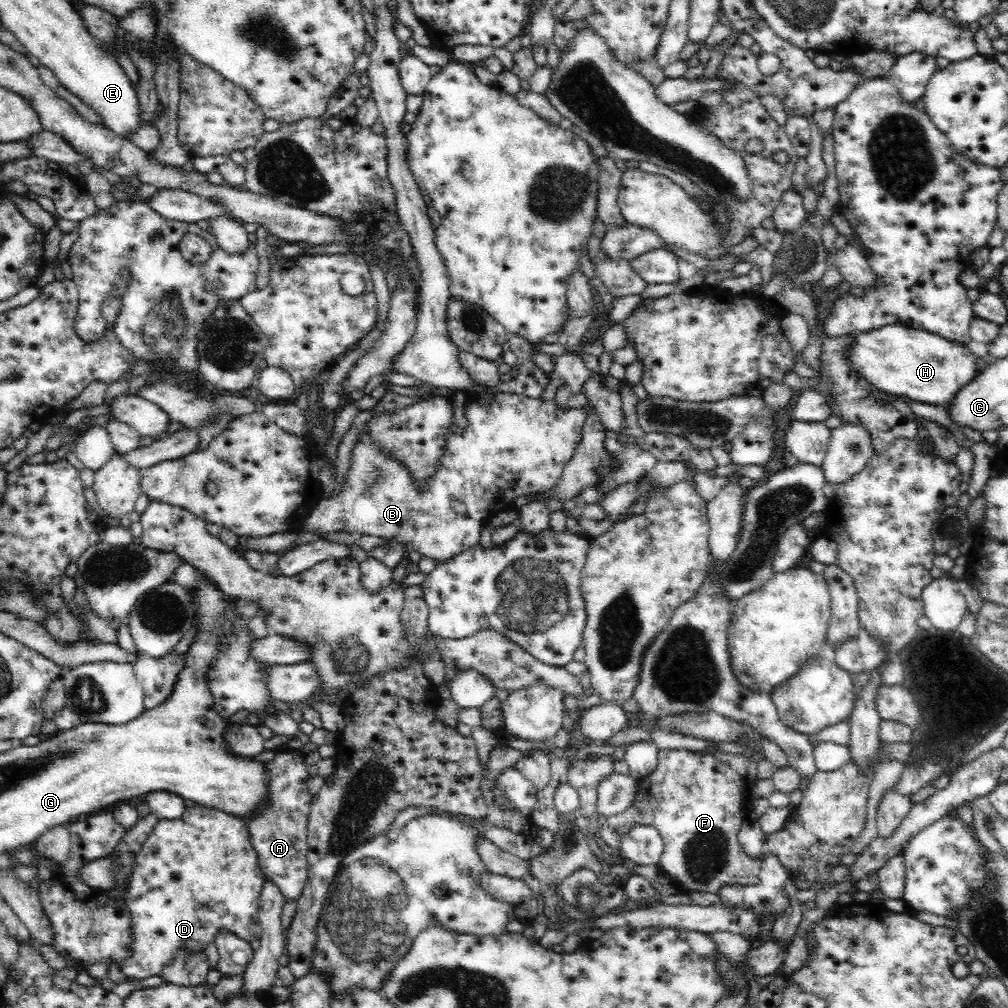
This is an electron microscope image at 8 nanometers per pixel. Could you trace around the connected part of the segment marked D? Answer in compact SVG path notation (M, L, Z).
M196 805L195 807L185 807L184 814L180 818L159 819L150 836L133 858L128 886L126 886L126 891L123 892L125 902L132 914L135 948L133 958L126 963L120 964L122 971L128 977L134 976L140 980L150 978L150 976L161 976L164 968L172 964L179 951L184 951L184 953L204 953L209 944L215 944L216 938L222 930L231 932L234 936L240 938L240 941L249 944L254 939L250 929L252 924L257 922L258 910L260 908L260 888L264 884L264 879L266 877L260 868L258 853L250 840L248 825L241 818L236 818L233 815L228 816L221 810Z

